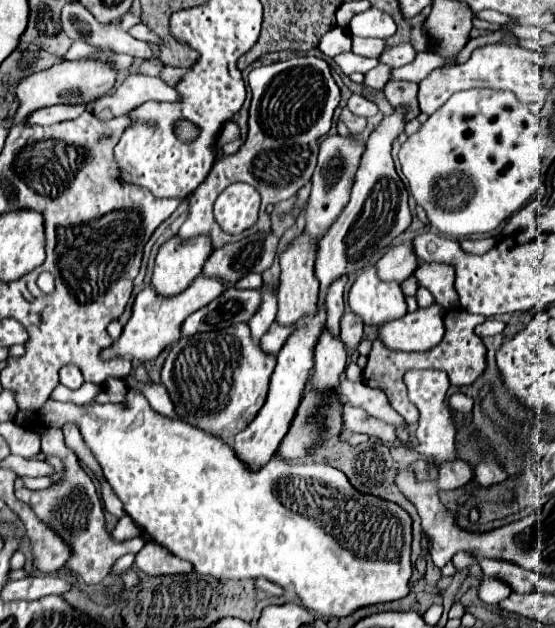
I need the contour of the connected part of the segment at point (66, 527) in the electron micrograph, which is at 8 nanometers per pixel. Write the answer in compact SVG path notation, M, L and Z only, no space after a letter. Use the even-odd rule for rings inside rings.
M48 427L46 433L42 435L42 451L46 455L58 455L64 461L64 479L56 485L52 485L50 489L44 491L30 491L30 489L20 489L16 491L16 497L24 503L28 503L34 513L50 527L54 529L74 551L72 559L68 561L68 569L76 575L82 577L82 581L86 585L98 585L104 577L108 577L112 573L114 563L126 555L126 553L138 553L144 547L144 539L142 537L134 537L134 539L126 539L126 541L114 541L112 535L106 531L106 521L104 521L104 509L100 509L100 499L94 487L92 477L88 477L78 461L78 455L68 449L64 445L64 437L62 431L56 427Z

